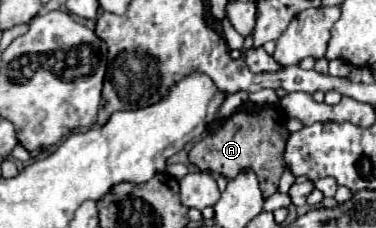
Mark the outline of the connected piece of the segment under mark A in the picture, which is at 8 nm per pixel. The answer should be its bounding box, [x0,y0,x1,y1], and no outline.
[188,109,290,199]

